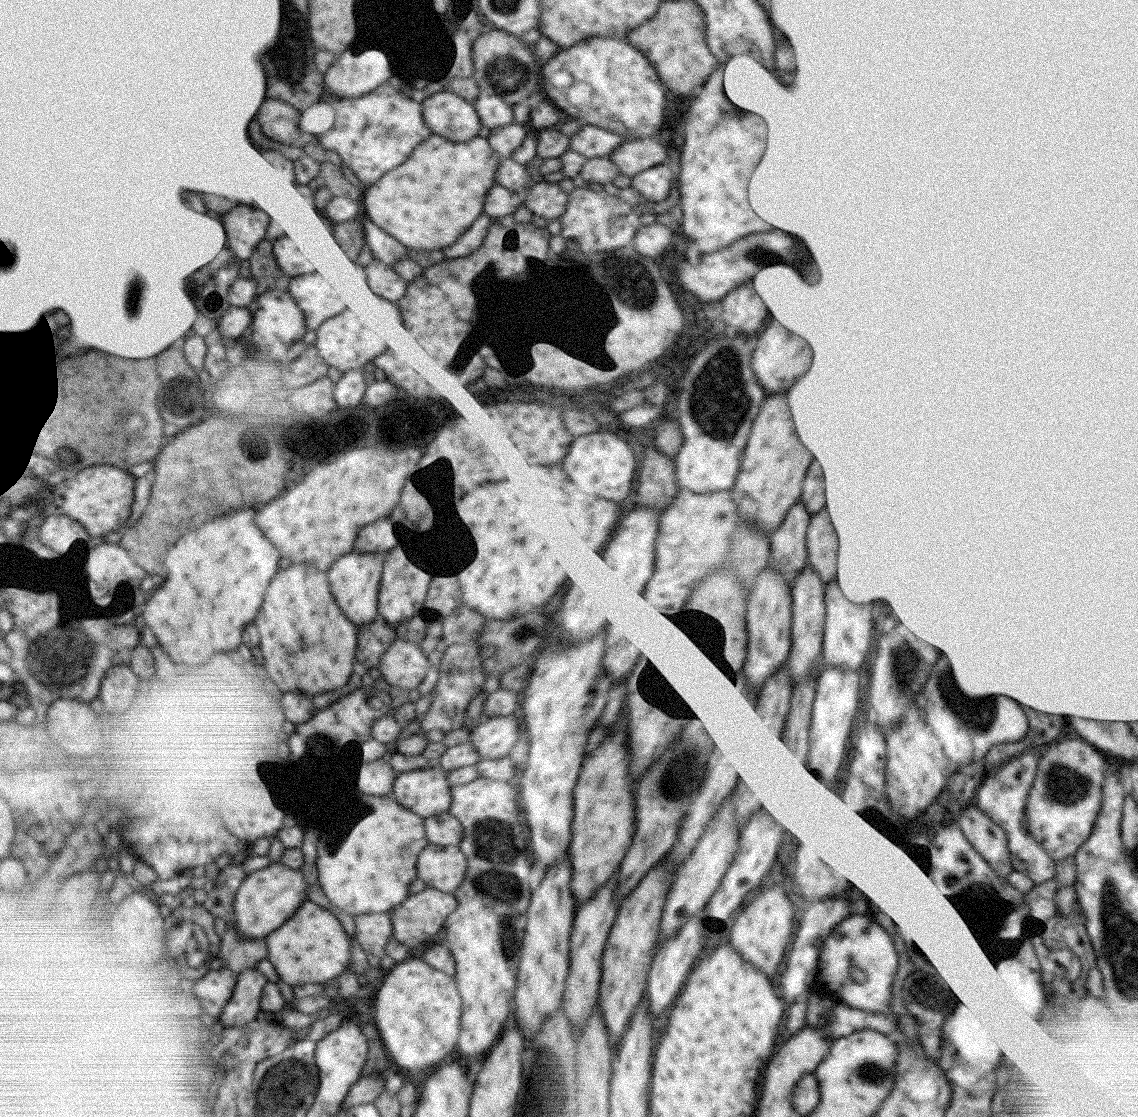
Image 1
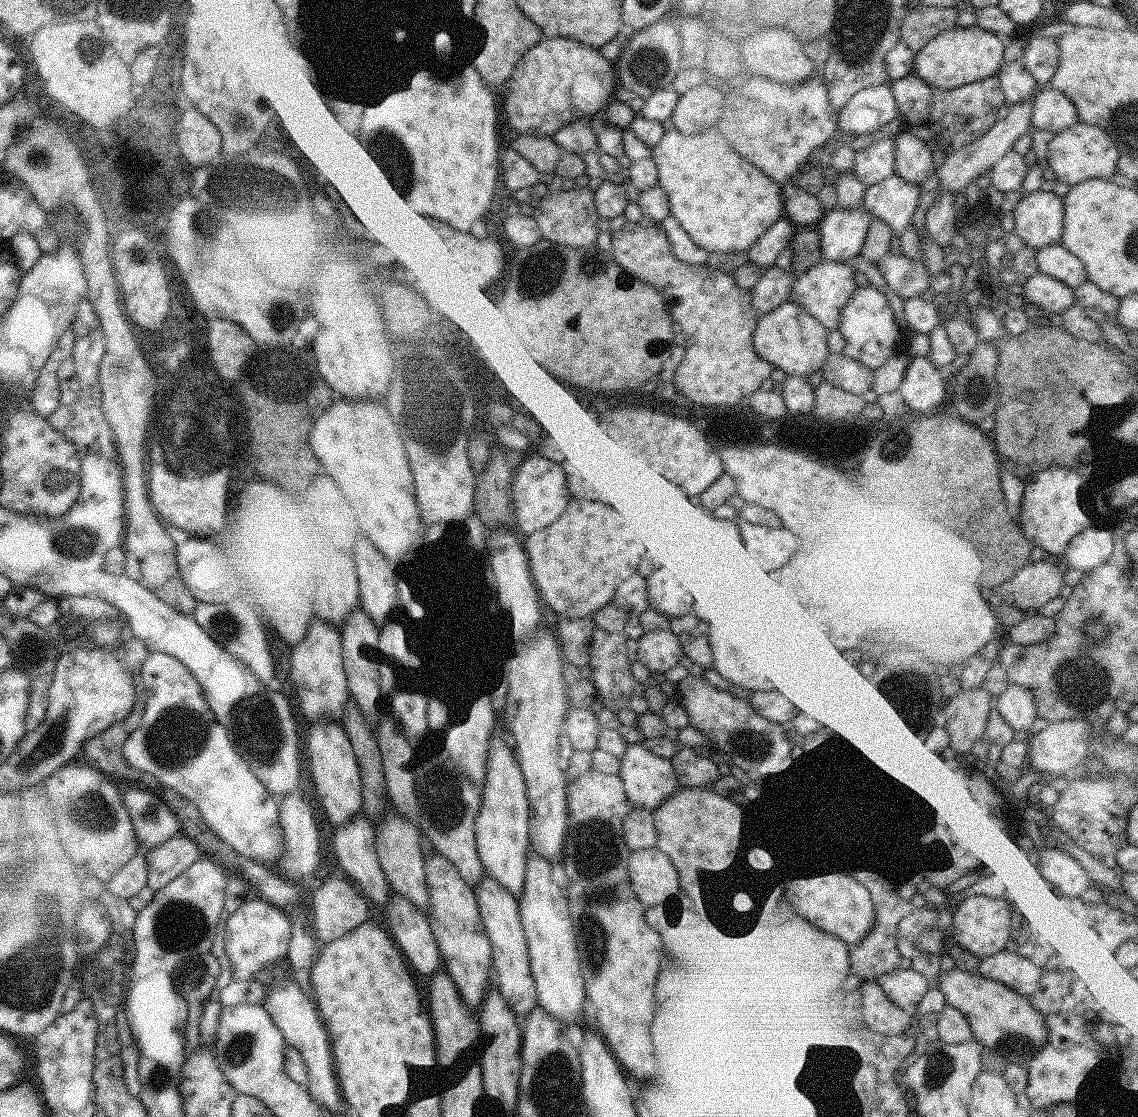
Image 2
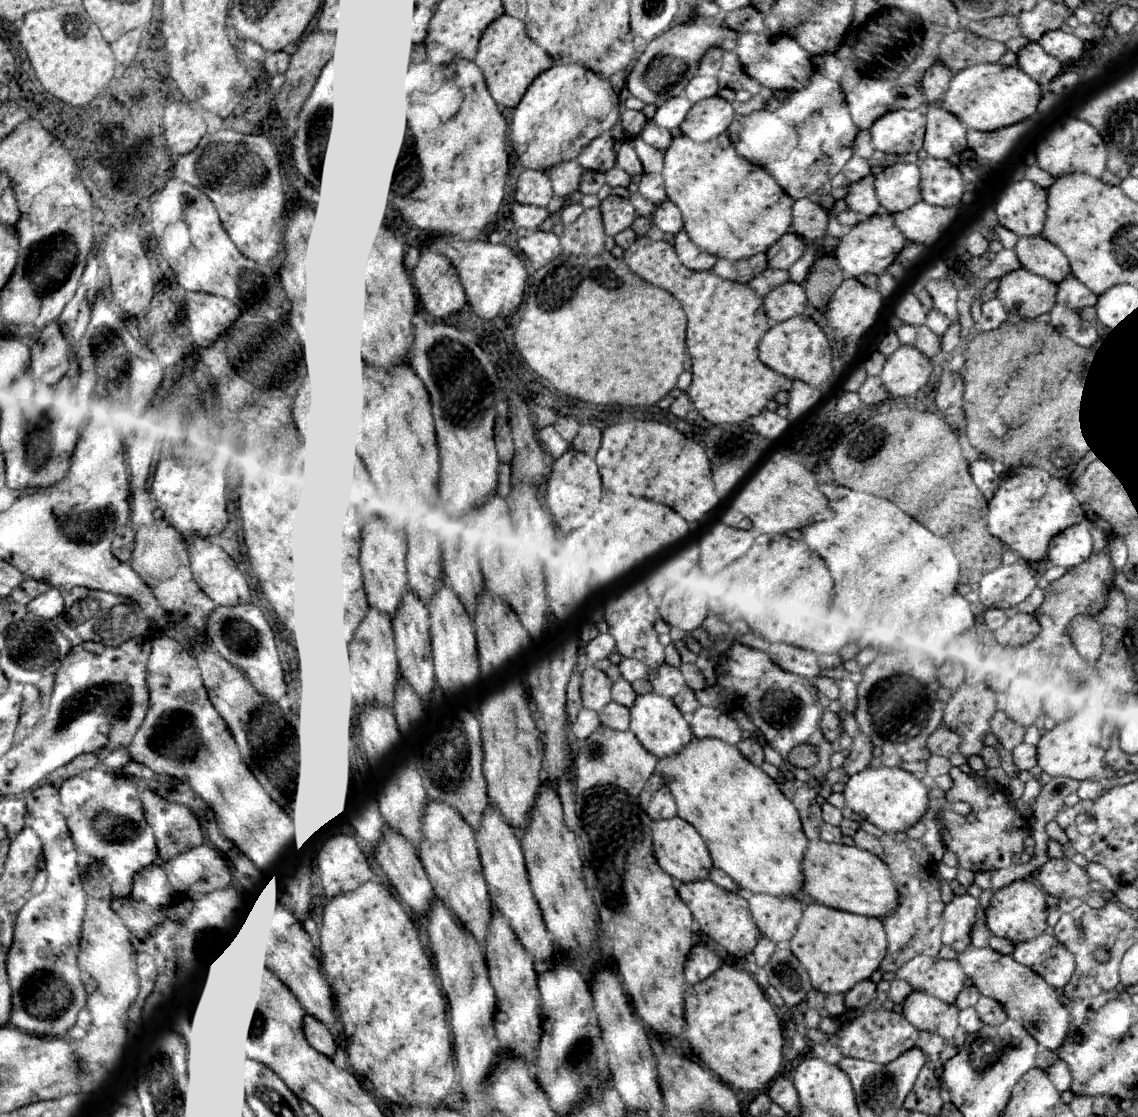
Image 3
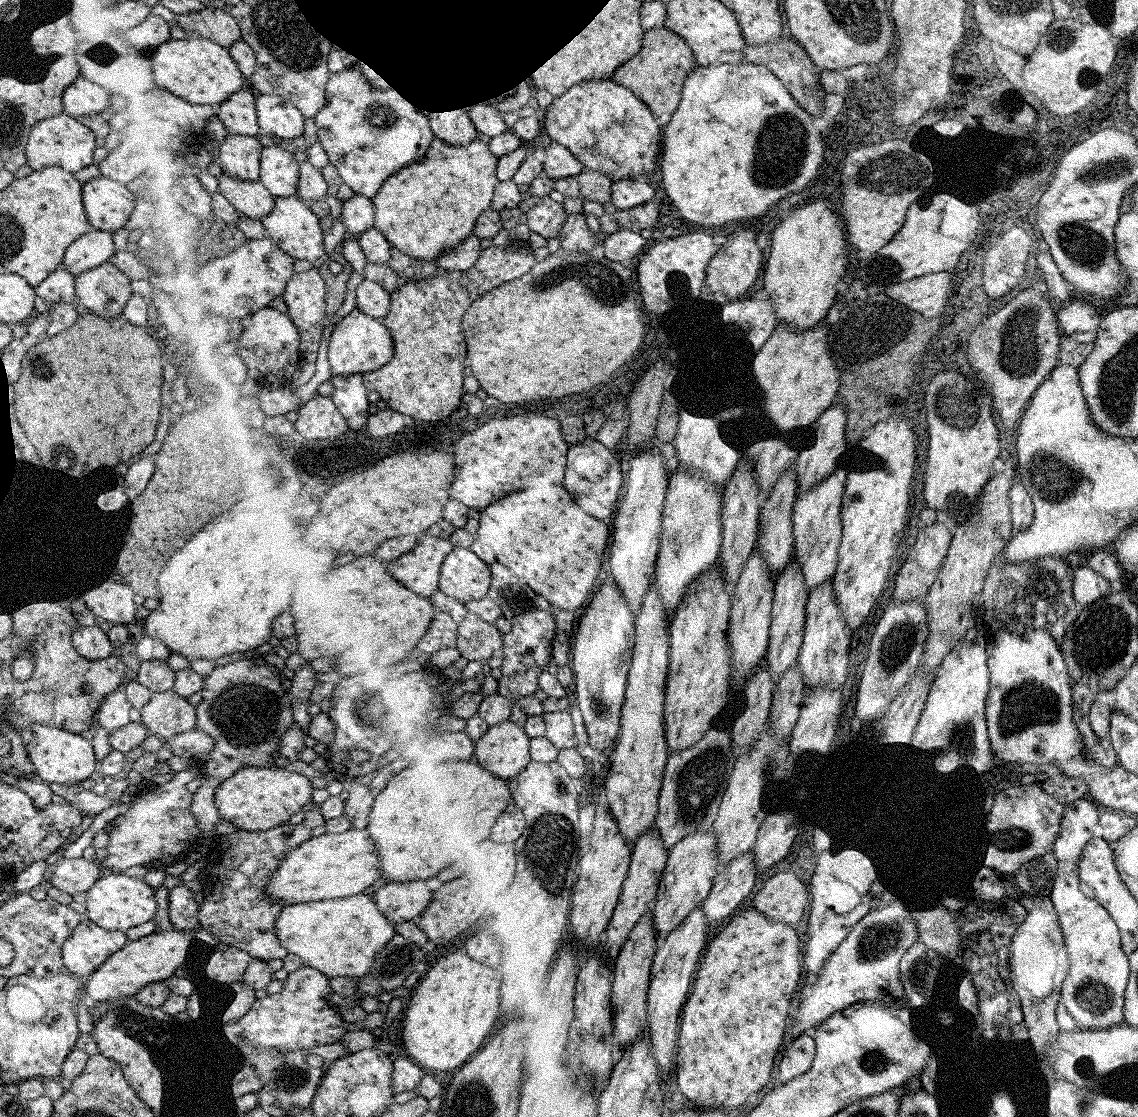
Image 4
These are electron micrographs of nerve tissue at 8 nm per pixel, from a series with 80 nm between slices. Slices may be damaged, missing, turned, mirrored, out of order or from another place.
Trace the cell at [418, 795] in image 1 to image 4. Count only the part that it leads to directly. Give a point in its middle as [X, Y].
[505, 750]

